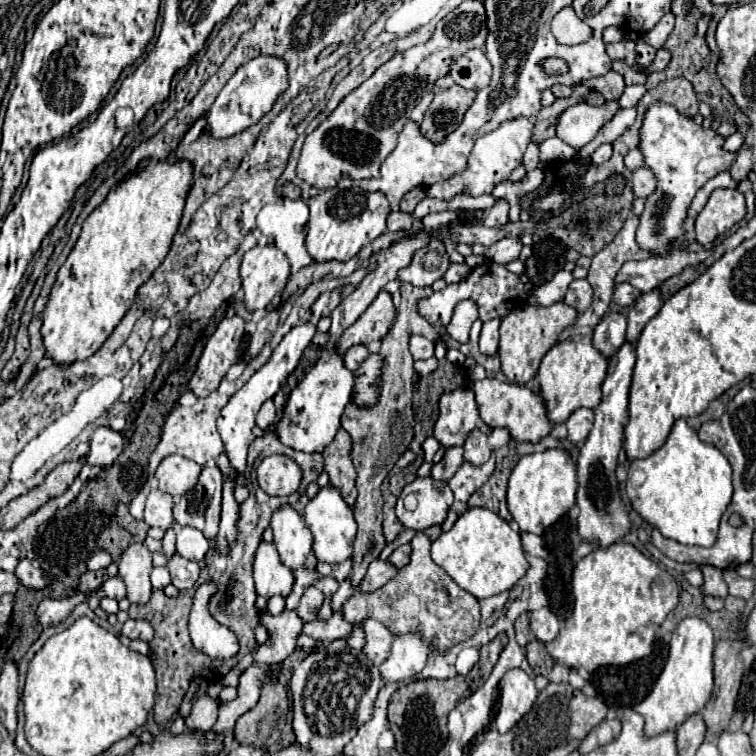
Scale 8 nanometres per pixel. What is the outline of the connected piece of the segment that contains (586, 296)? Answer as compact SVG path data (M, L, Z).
M574 279L566 291L564 303L574 307L578 313L584 313L592 303L592 287L586 279Z

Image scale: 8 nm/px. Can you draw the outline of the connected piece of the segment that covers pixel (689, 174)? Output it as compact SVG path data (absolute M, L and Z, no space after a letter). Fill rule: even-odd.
M654 103L654 117L644 119L638 145L644 153L646 167L650 167L658 179L658 187L648 197L636 231L636 241L642 249L650 251L652 255L666 255L672 251L668 243L674 239L680 239L682 247L688 245L682 223L690 201L708 179L722 171L728 171L736 159L736 153L726 153L722 149L722 143L724 137L716 135L714 129L702 129L690 117L680 115L668 103Z

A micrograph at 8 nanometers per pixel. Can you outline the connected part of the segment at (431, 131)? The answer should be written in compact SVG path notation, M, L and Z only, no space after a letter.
M452 85L446 91L434 93L432 103L424 113L424 121L420 125L422 135L432 141L442 141L450 131L454 131L472 105L476 91L468 91L460 85Z

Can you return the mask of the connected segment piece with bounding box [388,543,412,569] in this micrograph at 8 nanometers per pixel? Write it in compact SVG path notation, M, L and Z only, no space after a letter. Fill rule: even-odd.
M406 543L406 545L400 545L392 555L390 555L390 563L392 565L396 565L398 569L402 569L404 565L408 565L408 561L410 561L410 551L412 551L412 547L410 547L410 543Z

